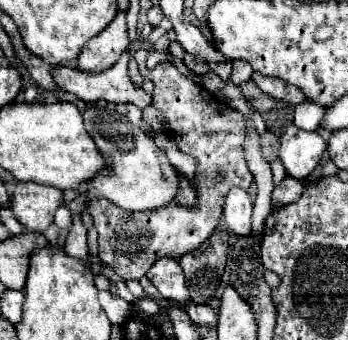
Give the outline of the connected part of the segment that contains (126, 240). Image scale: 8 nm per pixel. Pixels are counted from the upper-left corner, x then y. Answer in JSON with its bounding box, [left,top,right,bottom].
[87,48,253,280]

